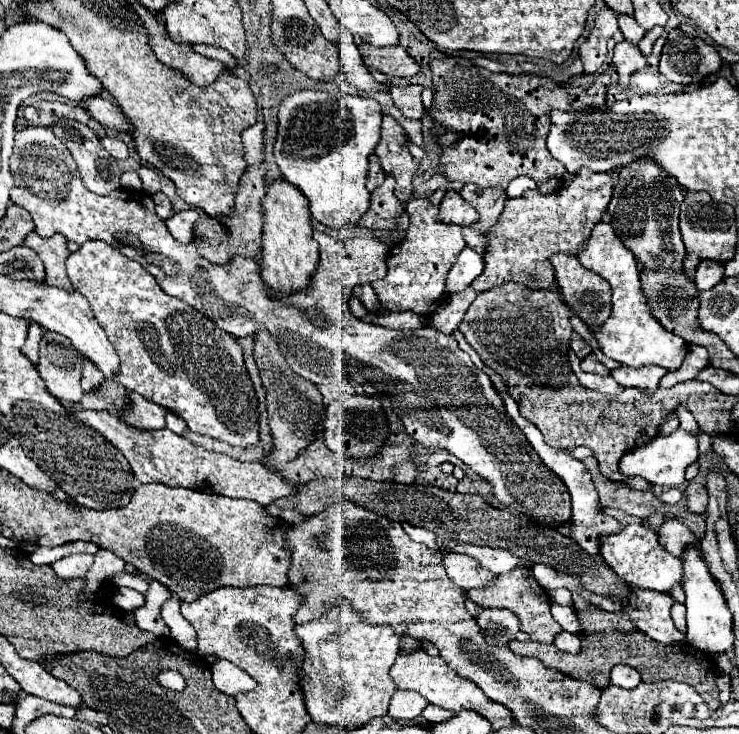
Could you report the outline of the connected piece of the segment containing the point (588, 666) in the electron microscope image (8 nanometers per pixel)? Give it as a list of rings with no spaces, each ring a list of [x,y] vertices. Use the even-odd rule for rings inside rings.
[[[578,592],[572,594],[574,600],[574,608],[578,612],[580,624],[582,624],[582,632],[578,634],[582,640],[582,652],[572,656],[566,654],[562,650],[558,650],[554,644],[540,644],[540,642],[518,642],[512,640],[510,648],[514,654],[518,656],[534,656],[538,660],[542,660],[542,664],[546,668],[554,668],[560,670],[562,674],[568,674],[576,680],[586,680],[590,684],[596,684],[598,688],[606,688],[610,684],[610,668],[616,664],[628,664],[632,668],[636,668],[642,676],[644,682],[658,682],[658,680],[676,680],[676,682],[686,682],[690,684],[710,708],[718,708],[720,700],[718,700],[718,686],[716,686],[716,662],[712,660],[712,656],[696,650],[696,648],[686,648],[686,644],[660,644],[652,638],[648,638],[646,634],[642,634],[632,618],[628,618],[628,614],[612,614],[612,612],[604,612],[598,606],[590,604],[588,600],[584,600]]]

